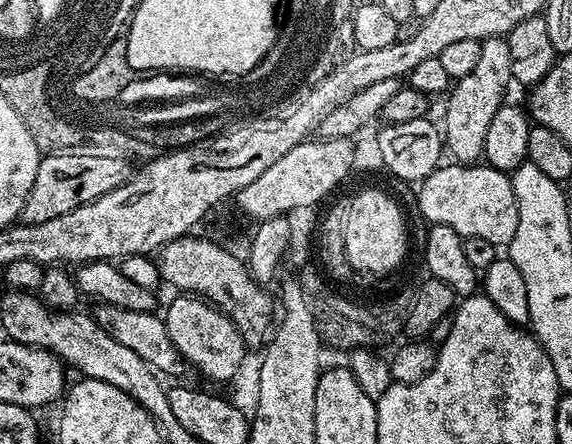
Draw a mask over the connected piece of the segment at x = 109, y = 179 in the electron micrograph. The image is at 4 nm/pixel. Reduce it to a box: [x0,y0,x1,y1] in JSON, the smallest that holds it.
[21,151,133,224]

